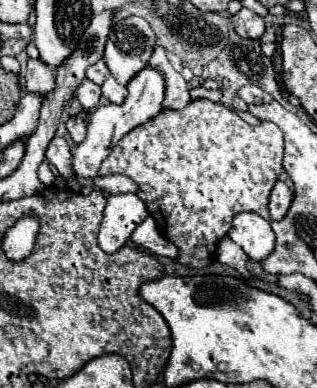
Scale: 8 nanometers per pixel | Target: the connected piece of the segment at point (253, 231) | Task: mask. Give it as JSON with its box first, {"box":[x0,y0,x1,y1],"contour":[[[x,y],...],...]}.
{"box":[228,213,274,261],"contour":[[[238,213],[228,235],[252,261],[260,261],[274,251],[274,231],[270,223],[256,213]]]}

